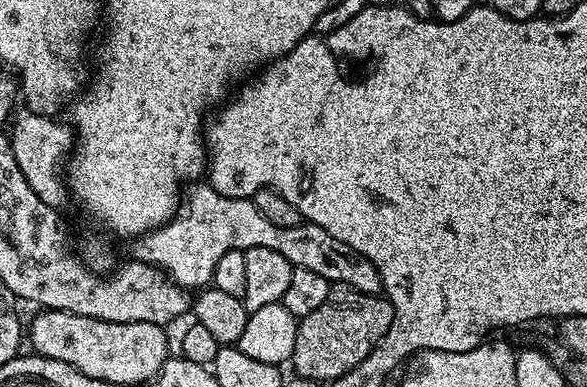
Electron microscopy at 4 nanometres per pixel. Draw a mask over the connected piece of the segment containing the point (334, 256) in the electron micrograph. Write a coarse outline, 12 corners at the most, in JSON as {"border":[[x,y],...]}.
{"border":[[206,182],[133,259],[187,290],[228,250],[284,254],[295,268],[382,292],[376,266],[309,222],[276,226],[253,199]]}

